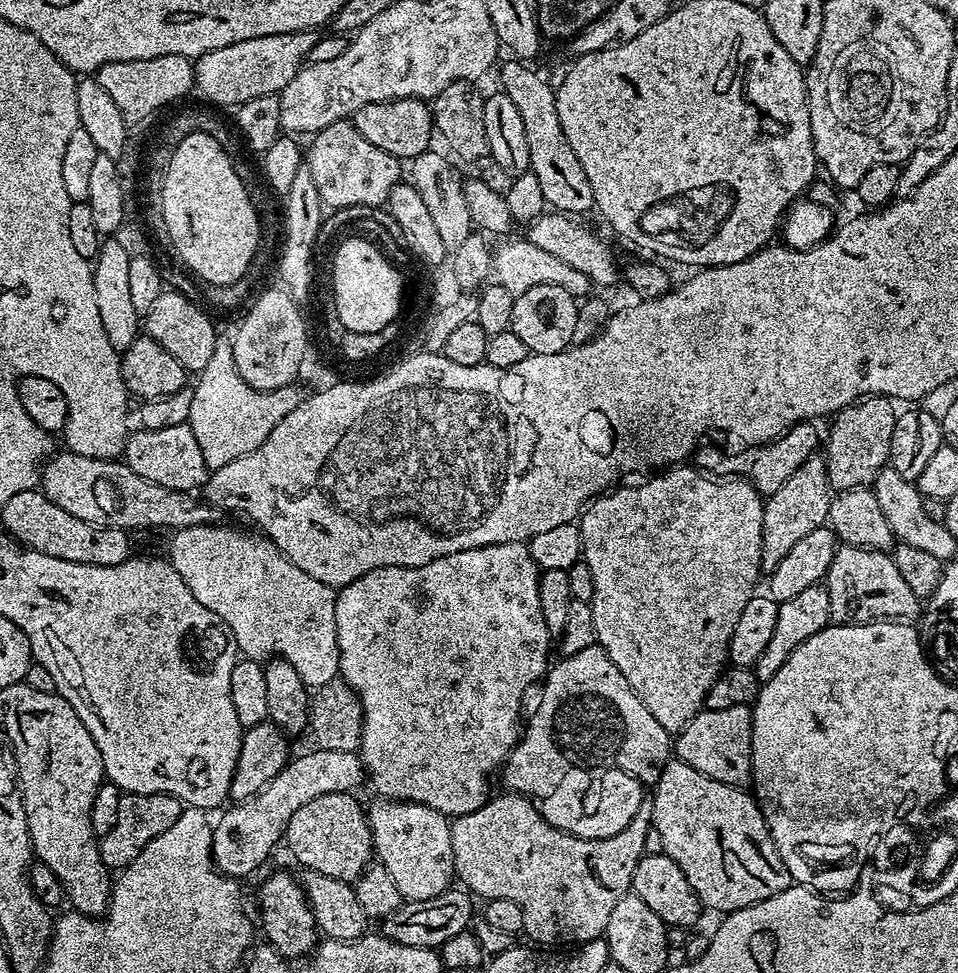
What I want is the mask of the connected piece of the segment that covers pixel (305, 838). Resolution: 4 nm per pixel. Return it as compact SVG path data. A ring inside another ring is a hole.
M352 792L338 794L322 794L322 798L313 798L306 802L290 818L286 833L286 845L292 851L292 856L301 864L301 869L326 874L326 878L338 878L342 882L352 884L362 875L374 860L372 847L372 831L368 825L368 814L365 805L355 800Z

